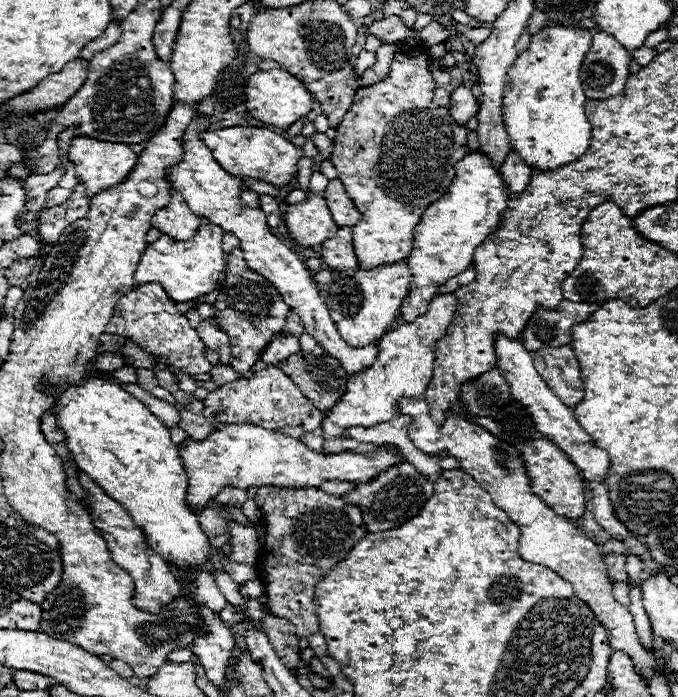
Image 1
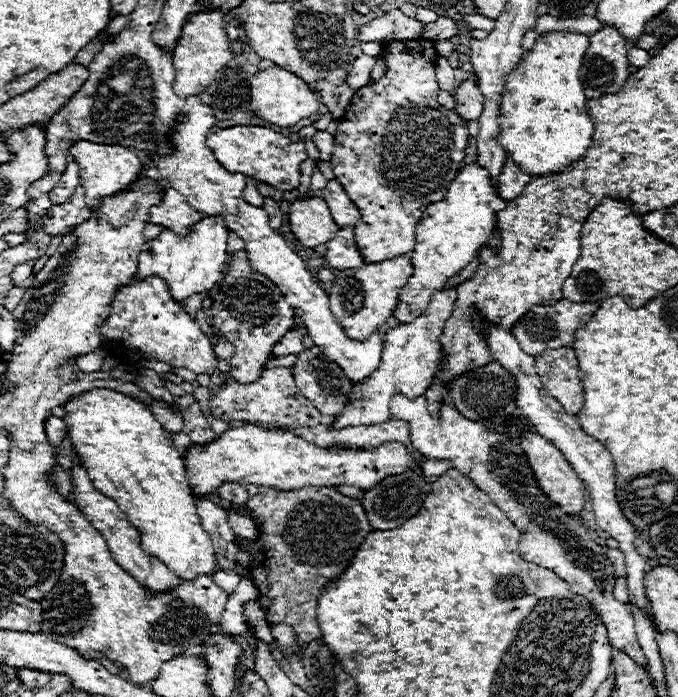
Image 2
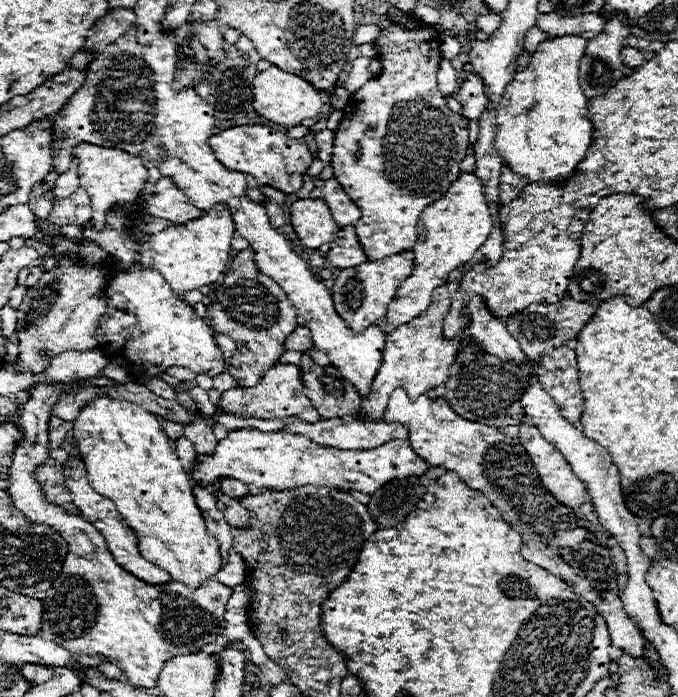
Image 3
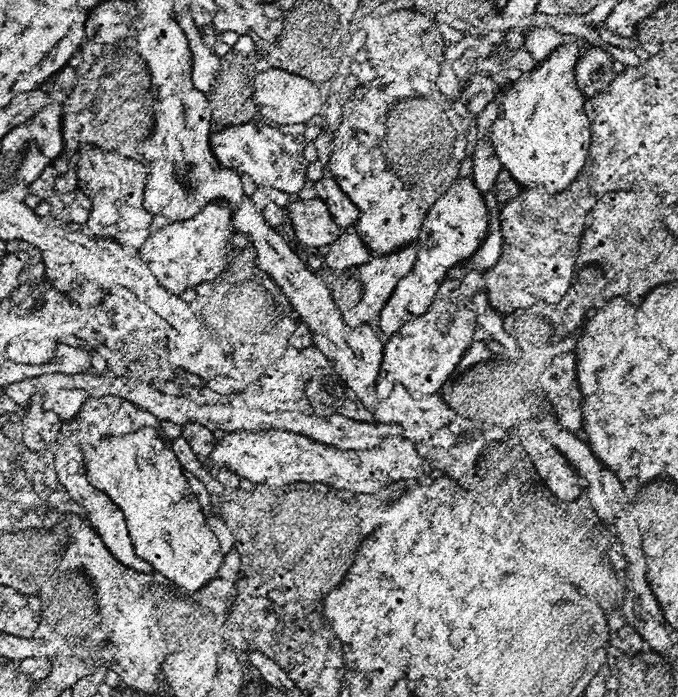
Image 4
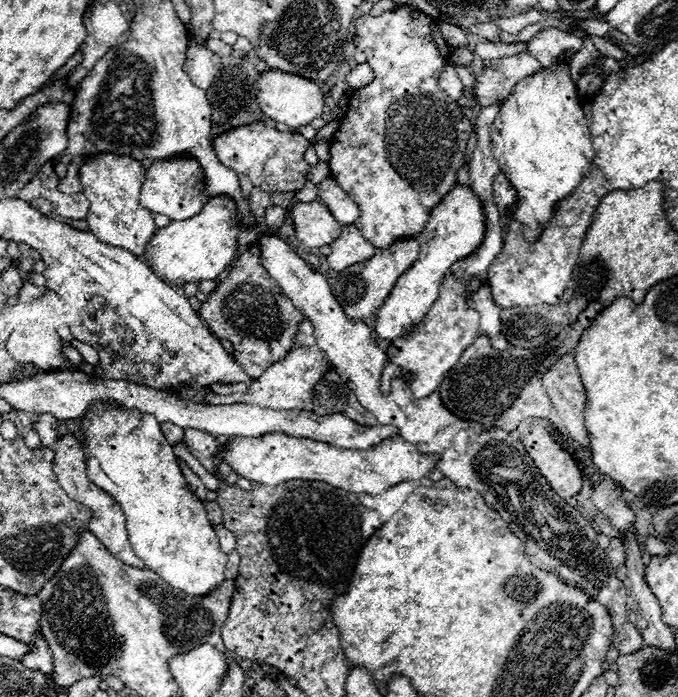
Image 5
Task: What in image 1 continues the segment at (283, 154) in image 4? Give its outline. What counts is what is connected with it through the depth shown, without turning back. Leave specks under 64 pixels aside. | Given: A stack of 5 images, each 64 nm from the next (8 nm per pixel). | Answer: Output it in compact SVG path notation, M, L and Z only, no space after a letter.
M234 126L224 130L212 130L202 134L202 142L212 150L214 160L232 176L242 178L254 178L262 180L274 186L286 186L296 178L296 164L300 158L304 158L304 150L300 146L294 146L280 134L268 130L268 128L254 128L254 126Z

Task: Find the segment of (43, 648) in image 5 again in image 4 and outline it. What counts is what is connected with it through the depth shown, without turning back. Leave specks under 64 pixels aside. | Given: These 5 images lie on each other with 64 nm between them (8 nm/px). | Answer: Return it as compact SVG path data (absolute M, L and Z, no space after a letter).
M22 660L20 666L24 668L26 674L30 674L32 678L38 678L38 680L50 676L50 670L52 670L50 660Z

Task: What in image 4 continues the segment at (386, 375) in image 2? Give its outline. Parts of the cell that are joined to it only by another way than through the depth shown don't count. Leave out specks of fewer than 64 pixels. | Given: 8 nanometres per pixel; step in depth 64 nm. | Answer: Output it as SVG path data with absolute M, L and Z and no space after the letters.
M446 278L444 284L440 284L440 288L436 290L436 296L432 304L428 306L428 312L424 312L424 316L416 320L410 320L408 324L404 324L404 328L400 328L394 336L386 340L384 364L380 368L378 382L376 382L376 392L380 398L388 398L396 382L402 382L414 398L434 394L442 388L448 374L456 368L464 350L472 342L472 332L476 326L476 312L468 310L462 304L458 306L454 320L450 322L448 310L452 308L454 290L458 290L458 284Z

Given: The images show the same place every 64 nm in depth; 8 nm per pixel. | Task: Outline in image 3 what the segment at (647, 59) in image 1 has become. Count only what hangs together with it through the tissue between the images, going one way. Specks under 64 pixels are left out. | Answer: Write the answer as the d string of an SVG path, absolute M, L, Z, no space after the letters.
M624 48L624 52L620 52L622 54L622 60L624 60L624 64L626 66L630 66L630 68L636 68L636 66L642 66L646 60L644 60L644 56L642 56L642 50L638 50L638 48Z

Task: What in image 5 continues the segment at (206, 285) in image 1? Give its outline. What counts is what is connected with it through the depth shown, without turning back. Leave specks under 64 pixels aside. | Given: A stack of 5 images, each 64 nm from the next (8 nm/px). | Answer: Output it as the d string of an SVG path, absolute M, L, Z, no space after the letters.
M224 194L210 196L206 206L200 214L192 216L192 220L176 220L158 228L148 248L148 264L162 280L176 286L194 280L214 280L236 258L240 226L240 210L234 200Z

